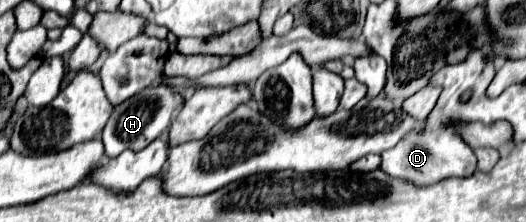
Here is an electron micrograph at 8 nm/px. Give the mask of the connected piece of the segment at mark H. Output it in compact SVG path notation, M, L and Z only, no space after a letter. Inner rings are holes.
M166 82L152 84L152 86L144 88L140 94L128 98L128 102L122 102L120 106L116 106L102 132L106 156L116 158L120 152L124 152L128 148L130 150L146 148L150 142L160 138L160 134L164 130L168 130L174 114L180 110L180 106L184 106L184 98L180 98L180 94L176 94L176 90L172 90L172 86L168 86Z

